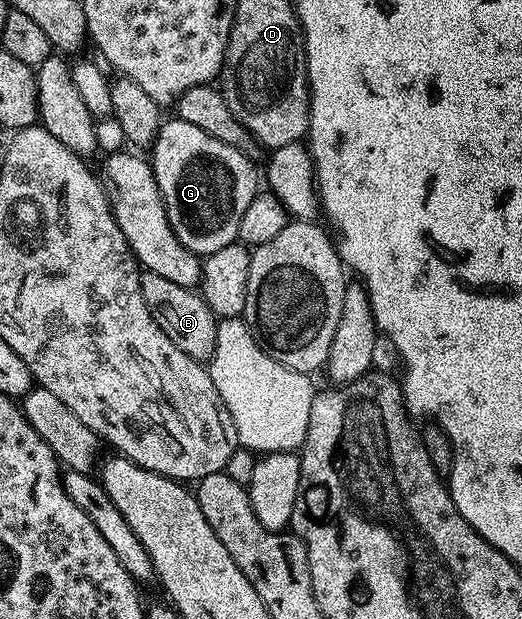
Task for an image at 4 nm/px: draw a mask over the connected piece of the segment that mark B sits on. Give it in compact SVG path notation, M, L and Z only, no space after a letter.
M143 270L140 289L144 293L144 305L148 305L148 313L152 313L164 337L168 337L168 341L172 341L172 345L176 345L180 353L188 353L188 357L200 364L205 364L214 356L216 329L220 320L212 313L212 309L208 309L195 288L176 285L176 281L160 277L160 273Z

